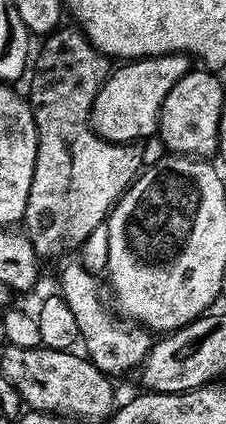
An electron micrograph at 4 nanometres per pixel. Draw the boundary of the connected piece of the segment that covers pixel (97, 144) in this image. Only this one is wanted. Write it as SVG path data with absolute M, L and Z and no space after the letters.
M65 27L57 28L55 31L47 34L43 38L44 46L40 49L40 54L35 54L34 68L31 70L30 78L32 77L32 93L30 92L30 101L34 106L32 114L36 120L36 134L38 135L38 155L36 156L36 166L34 167L34 179L30 183L30 199L26 203L26 215L22 222L23 228L26 230L30 243L34 247L37 257L47 259L47 257L60 257L63 253L68 253L71 249L82 244L96 228L103 226L107 222L108 214L111 213L113 205L119 201L120 196L124 194L132 185L132 182L140 176L145 168L146 160L144 161L144 153L136 143L125 143L122 141L107 141L102 139L94 131L92 126L92 104L98 95L98 91L102 87L102 83L108 77L110 72L109 58L103 53L99 53L91 43L88 42L88 36L78 27L72 29L64 29Z

